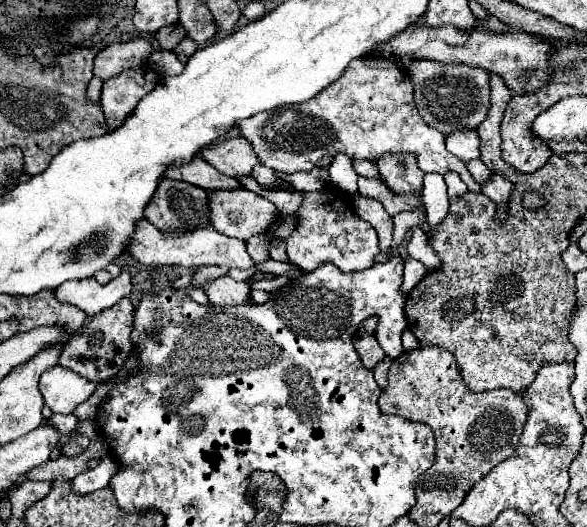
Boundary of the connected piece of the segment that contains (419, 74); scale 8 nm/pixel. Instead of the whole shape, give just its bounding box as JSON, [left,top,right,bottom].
[409,59,489,133]

